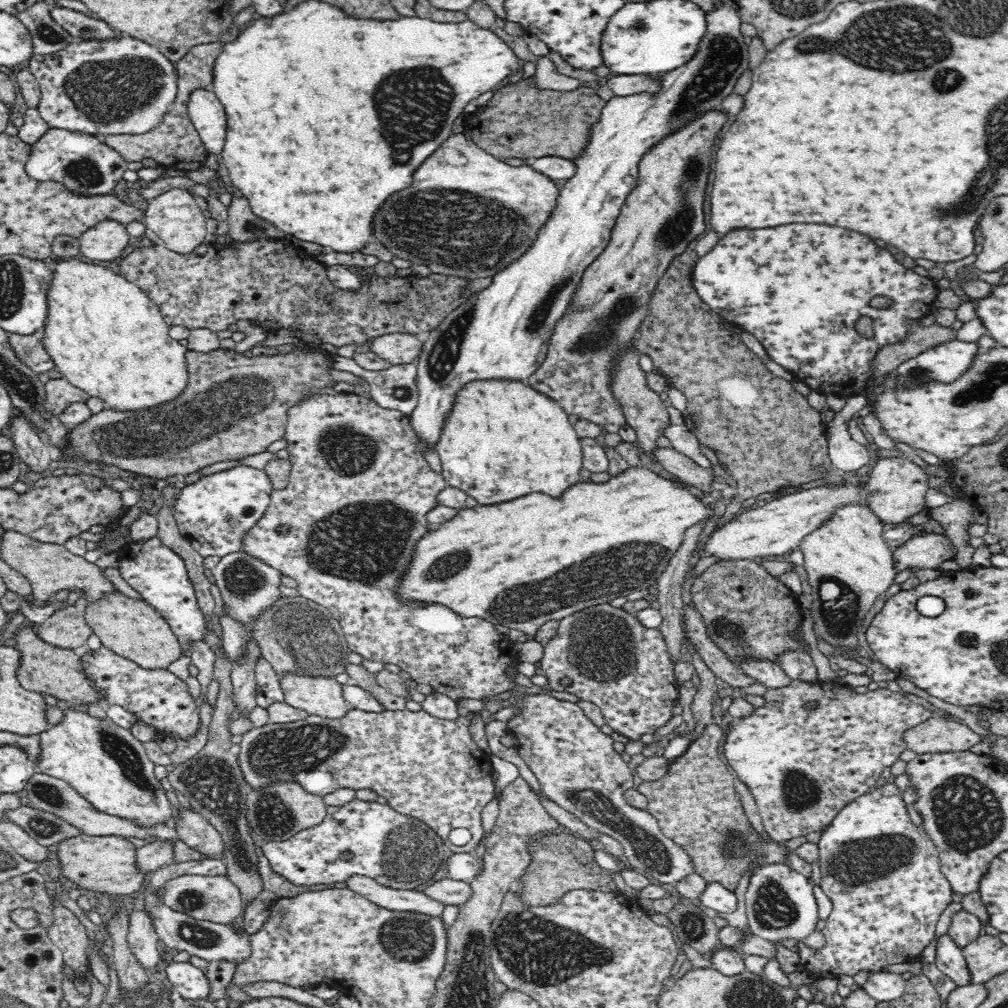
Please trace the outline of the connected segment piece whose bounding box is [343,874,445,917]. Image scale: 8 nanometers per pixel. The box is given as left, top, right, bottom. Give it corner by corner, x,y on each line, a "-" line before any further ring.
360,874
348,875
344,884
374,904
393,911
419,912
440,917
445,904
415,889
397,889

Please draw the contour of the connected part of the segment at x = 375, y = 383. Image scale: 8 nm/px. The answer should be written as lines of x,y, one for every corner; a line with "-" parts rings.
332,354
332,368
361,376
370,386
371,399
382,408
411,415
417,406
418,391
414,384
417,366
393,365
379,371
362,369
353,359

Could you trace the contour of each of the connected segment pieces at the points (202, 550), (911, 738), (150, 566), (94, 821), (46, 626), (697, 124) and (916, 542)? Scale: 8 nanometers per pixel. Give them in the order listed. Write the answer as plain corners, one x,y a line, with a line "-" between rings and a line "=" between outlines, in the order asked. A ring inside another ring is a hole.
237,465
185,486
175,500
173,517
180,534
191,542
197,553
203,557
223,557
239,550
243,534
267,510
274,489
264,469
=
936,716
909,729
903,738
907,749
918,754
928,752
970,751
982,742
982,736
964,724
948,722
=
157,536
150,540
140,540
132,545
126,544
120,550
120,559
119,571
123,579
142,595
146,603
167,618
166,622
178,635
184,655
180,657
180,660
172,662
168,669
172,671
176,679
186,681
189,676
187,668
190,664
190,655
184,652
186,640
201,640
205,631
205,622
197,603
195,588
183,560
172,552
172,549
166,548
=
37,772
28,780
25,786
28,800
32,802
34,808
39,808
45,812
50,812
65,822
78,828
88,836
118,836
122,838
137,838
138,840
148,840
148,838
158,838
162,840
178,837
176,828
170,828
168,824
152,824
152,826
143,826
134,820
121,818
120,816
111,816
96,809
81,794
78,794
66,781
46,776
=
80,596
72,605
55,610
49,618
35,626
38,636
48,644
65,649
82,646
93,634
85,621
88,604
86,598
=
706,112
698,116
686,128
680,128
672,136
660,140
658,144
640,161
636,188
624,202
616,225
611,233
608,247
584,272
580,290
574,294
566,313
556,324
554,335
546,354
546,360
532,376
526,379
528,385
556,400
568,414
576,414
580,419
594,424
615,424
625,422
621,406
609,388
609,368
617,352
637,342
640,321
647,315
647,306
656,283
665,274
670,264
680,256
691,243
706,234
704,200
706,182
710,174
710,164
714,156
716,136
726,122
724,114
=
921,534
913,537
898,549
892,549
893,564
897,572
911,570
916,572
922,568
938,569
939,564
950,559
952,543
946,541
946,535

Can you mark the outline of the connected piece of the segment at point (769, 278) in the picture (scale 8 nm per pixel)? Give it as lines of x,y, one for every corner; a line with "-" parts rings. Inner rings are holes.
784,224
780,228
756,228
747,230
736,230
728,232
725,235
720,236
719,242
703,256
698,256
697,262
694,264
692,270
692,276
690,281
695,288
695,291
699,294
699,297
713,310
714,313
721,316
723,320
731,323
732,326
742,327
749,334
752,334
757,340
764,352
767,354
767,358
780,364
793,373
800,381
810,386
816,391
820,391
824,394
832,392
834,394
840,394
842,396
855,395
856,393
864,394
866,384
871,380
869,376
869,366
871,365
871,358
874,356
876,349
884,344
894,344
904,338
908,324
908,320
920,320
923,317
930,314
933,308
933,302
938,294
935,282
928,277
918,276
910,269
904,268
902,264
899,264
895,258
884,248
878,248
868,236
860,234
860,232
852,232
852,230
846,230
846,228
838,228
838,226
828,226
828,224
-
876,296
884,296
890,300
890,304
886,307
876,308
870,307
869,302
872,302
-
862,316
868,316
872,319
872,328
874,338
864,338
860,336
856,331
856,322
862,318

